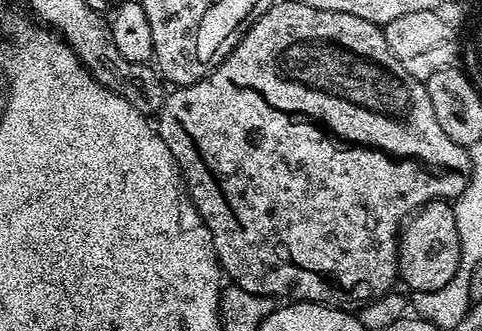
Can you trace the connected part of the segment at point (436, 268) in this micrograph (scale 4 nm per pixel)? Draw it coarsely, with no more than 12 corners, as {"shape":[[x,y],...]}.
{"shape":[[449,203],[405,221],[398,275],[412,291],[449,289],[461,261]]}

